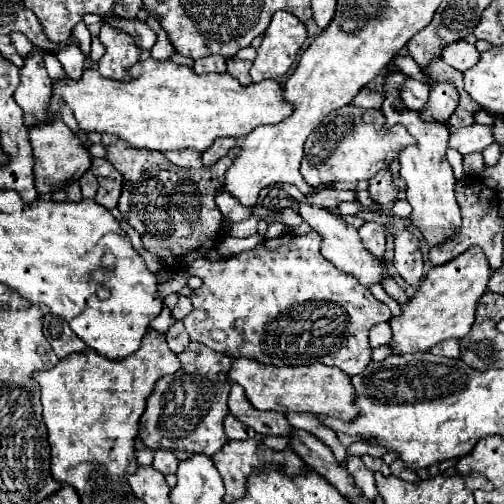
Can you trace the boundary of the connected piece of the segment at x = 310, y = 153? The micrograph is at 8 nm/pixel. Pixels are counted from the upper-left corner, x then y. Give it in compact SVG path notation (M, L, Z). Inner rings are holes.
M344 105L332 111L308 137L304 145L302 177L308 185L318 187L330 181L368 181L378 171L388 169L388 165L398 157L404 145L412 143L410 133L396 125L390 131L382 129L384 115L380 109L358 109L354 105Z

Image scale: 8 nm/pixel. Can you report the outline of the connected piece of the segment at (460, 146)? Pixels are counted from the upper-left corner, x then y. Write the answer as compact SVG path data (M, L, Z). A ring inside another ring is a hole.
M468 125L468 127L460 127L456 133L450 135L450 147L460 151L462 155L474 153L474 151L484 151L488 145L494 143L492 137L492 127L490 125Z

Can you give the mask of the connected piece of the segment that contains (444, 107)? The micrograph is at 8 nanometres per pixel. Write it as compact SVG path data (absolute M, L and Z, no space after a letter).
M436 81L430 89L430 99L428 105L424 107L422 115L424 119L436 119L446 123L448 117L452 115L452 111L458 107L458 89L452 83L446 81Z

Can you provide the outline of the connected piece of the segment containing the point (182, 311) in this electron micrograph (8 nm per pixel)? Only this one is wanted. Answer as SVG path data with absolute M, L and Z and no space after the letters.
M180 295L176 309L172 309L172 315L174 315L176 319L182 319L182 317L184 317L184 315L188 315L190 311L192 311L192 301L190 301L190 297Z

